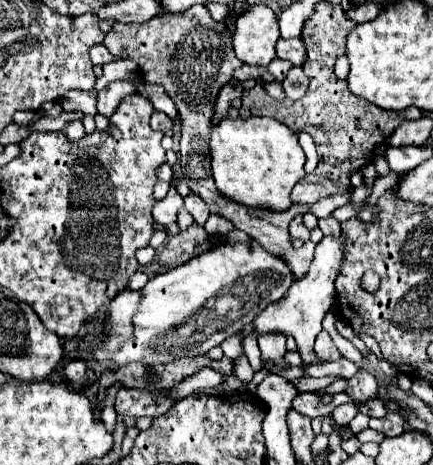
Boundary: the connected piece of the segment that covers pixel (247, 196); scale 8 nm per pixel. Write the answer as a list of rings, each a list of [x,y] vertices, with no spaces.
[[[225,117],[213,127],[209,147],[213,179],[221,195],[253,209],[289,209],[289,193],[305,177],[305,153],[295,131],[271,117],[251,117],[245,121]]]

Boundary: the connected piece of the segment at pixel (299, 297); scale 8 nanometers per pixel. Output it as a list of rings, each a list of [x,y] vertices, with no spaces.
[[[323,237],[317,247],[315,247],[315,257],[307,269],[307,275],[303,275],[301,279],[295,279],[291,289],[275,303],[271,303],[263,313],[259,313],[259,317],[253,319],[253,323],[243,327],[243,335],[247,335],[251,329],[255,329],[257,333],[285,333],[291,335],[297,343],[297,349],[301,356],[301,367],[307,369],[317,361],[317,355],[313,351],[313,343],[315,337],[319,335],[321,321],[325,317],[325,313],[333,307],[333,299],[335,299],[335,277],[339,275],[339,269],[343,265],[343,237]]]

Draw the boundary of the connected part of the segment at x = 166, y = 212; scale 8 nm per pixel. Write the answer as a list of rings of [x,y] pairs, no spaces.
[[[171,185],[169,193],[165,199],[157,201],[155,209],[153,209],[153,219],[161,225],[169,225],[169,223],[175,223],[177,221],[177,211],[179,207],[183,207],[183,197],[177,193],[175,185]]]

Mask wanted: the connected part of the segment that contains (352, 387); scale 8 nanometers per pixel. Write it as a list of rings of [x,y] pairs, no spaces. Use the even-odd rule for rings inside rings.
[[[361,369],[355,377],[351,377],[347,381],[345,393],[351,397],[351,403],[355,403],[359,407],[359,405],[369,403],[369,401],[379,397],[379,385],[371,373]]]

